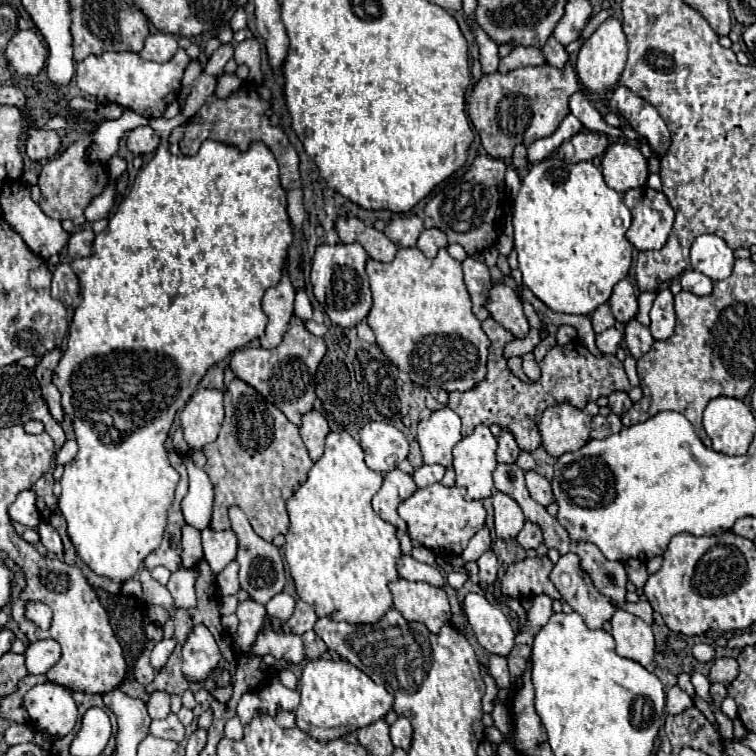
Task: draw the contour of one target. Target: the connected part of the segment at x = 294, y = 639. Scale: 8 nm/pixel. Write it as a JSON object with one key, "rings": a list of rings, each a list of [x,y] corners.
{"rings":[[[261,629],[257,635],[257,645],[253,647],[255,655],[261,657],[272,654],[274,657],[285,657],[291,663],[299,663],[305,655],[303,641],[299,635],[280,635],[268,629]]]}

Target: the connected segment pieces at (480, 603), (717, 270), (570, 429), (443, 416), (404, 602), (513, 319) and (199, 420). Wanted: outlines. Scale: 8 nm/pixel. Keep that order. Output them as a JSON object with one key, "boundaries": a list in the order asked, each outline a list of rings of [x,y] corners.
{"boundaries":[[[[467,593],[463,601],[467,621],[477,637],[477,641],[491,653],[507,657],[511,651],[515,633],[509,619],[499,607],[491,605],[483,593]]],[[[699,235],[691,245],[691,267],[713,281],[727,279],[733,273],[733,251],[717,235]]],[[[567,403],[549,407],[539,423],[543,445],[553,457],[581,449],[589,441],[589,431],[591,415]]],[[[441,407],[431,413],[429,419],[419,421],[417,439],[421,445],[423,461],[427,465],[441,463],[451,465],[451,449],[461,441],[461,419],[449,409]]],[[[397,579],[389,583],[389,589],[393,593],[395,609],[407,621],[421,621],[431,633],[439,633],[439,629],[449,623],[451,607],[443,587],[433,587],[423,581]]],[[[493,281],[485,293],[485,305],[483,307],[515,339],[527,337],[531,325],[529,325],[529,321],[521,309],[521,301],[519,301],[517,293],[511,287],[503,285],[501,281]]],[[[199,387],[181,413],[185,441],[193,451],[215,441],[223,423],[223,389]]]]}

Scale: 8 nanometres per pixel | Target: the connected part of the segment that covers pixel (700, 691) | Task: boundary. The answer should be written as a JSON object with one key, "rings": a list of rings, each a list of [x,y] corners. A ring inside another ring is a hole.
{"rings":[[[691,671],[689,673],[691,675],[691,683],[693,683],[693,687],[695,687],[695,693],[699,695],[699,697],[703,697],[707,703],[709,703],[709,679],[703,675],[703,673],[699,673],[699,671]]]}

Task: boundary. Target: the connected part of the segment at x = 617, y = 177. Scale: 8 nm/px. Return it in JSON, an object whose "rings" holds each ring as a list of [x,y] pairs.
{"rings":[[[613,143],[607,147],[601,161],[601,173],[605,183],[617,193],[625,193],[633,187],[643,187],[649,177],[645,157],[637,147],[629,143]]]}

